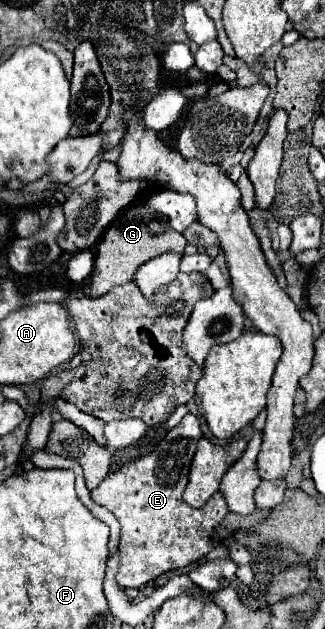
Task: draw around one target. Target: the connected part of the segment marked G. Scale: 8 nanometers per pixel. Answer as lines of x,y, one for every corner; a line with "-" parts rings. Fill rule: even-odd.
134,202
126,206
124,210
118,212
118,216
112,220
108,230
104,232
96,258
94,258
94,270
90,274
90,284
88,284
88,296
98,298
110,292
110,288
126,284
134,272
150,258
156,258
164,252
178,252
182,254
186,246
186,238
180,232
174,232
166,220
166,216
152,212
144,208
142,202

